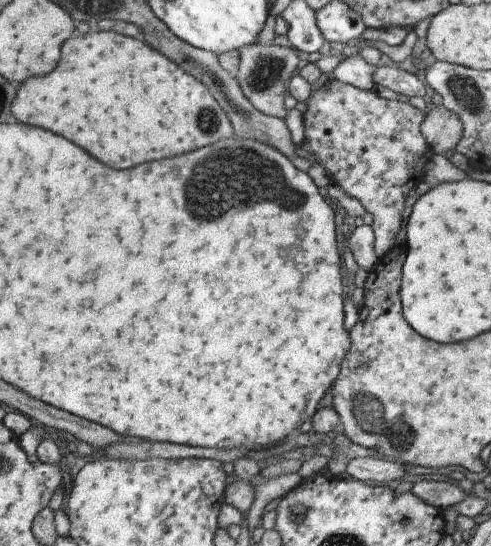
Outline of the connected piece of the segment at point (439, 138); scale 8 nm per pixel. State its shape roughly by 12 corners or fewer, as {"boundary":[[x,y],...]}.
{"boundary":[[440,105],[420,129],[431,153],[456,148],[464,128]]}

